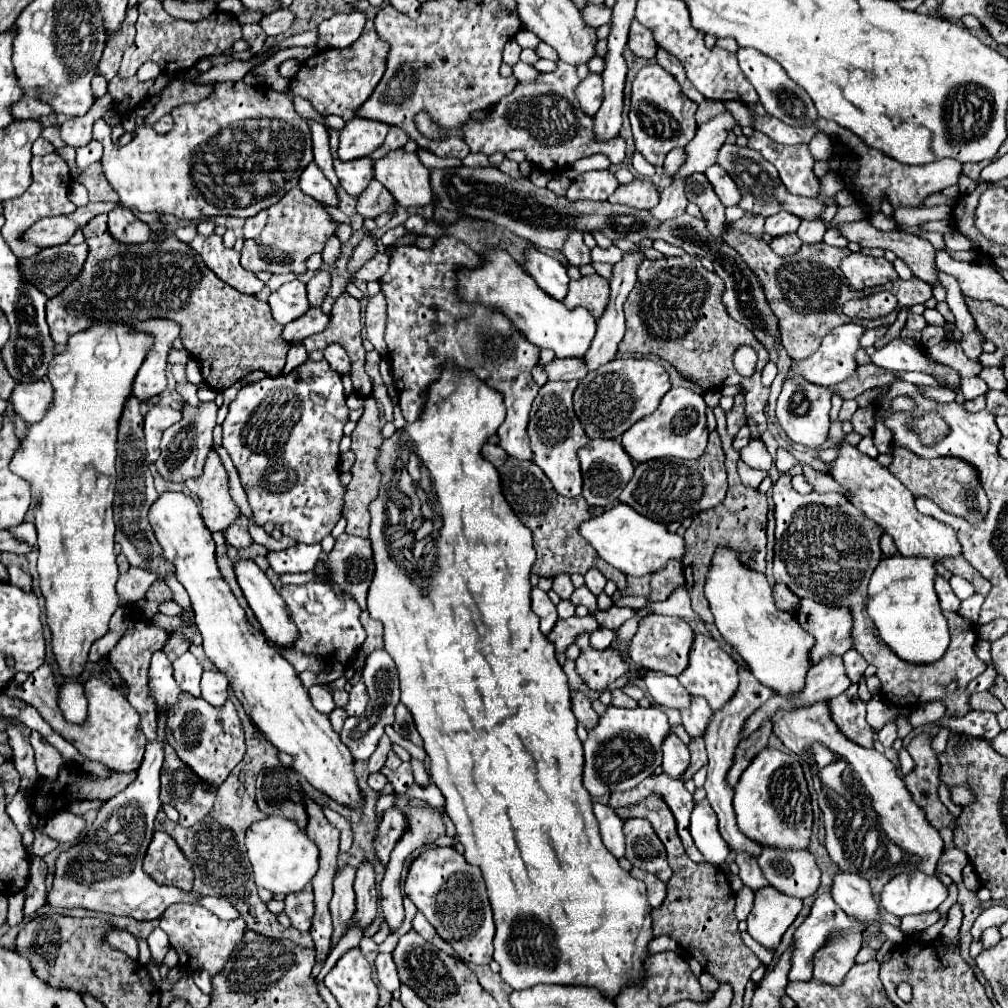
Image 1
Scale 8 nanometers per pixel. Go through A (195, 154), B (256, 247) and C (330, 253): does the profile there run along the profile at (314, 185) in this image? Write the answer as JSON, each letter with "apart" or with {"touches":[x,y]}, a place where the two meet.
{"A":{"touches":[302,171]},"B":{"touches":[308,194]},"C":"apart"}

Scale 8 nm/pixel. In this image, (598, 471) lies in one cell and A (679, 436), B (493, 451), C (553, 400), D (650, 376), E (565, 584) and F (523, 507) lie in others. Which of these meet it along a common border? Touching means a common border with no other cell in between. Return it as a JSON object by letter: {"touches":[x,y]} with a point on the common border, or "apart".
{"A":{"touches":[626,451]},"B":"apart","C":{"touches":[580,466]},"D":{"touches":[604,438]},"E":"apart","F":{"touches":[585,500]}}

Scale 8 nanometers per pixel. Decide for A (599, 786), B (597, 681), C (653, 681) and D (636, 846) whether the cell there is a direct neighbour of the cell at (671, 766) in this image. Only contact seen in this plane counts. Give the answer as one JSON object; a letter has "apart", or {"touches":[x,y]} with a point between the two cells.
{"A":{"touches":[660,747]},"B":"apart","C":"apart","D":"apart"}

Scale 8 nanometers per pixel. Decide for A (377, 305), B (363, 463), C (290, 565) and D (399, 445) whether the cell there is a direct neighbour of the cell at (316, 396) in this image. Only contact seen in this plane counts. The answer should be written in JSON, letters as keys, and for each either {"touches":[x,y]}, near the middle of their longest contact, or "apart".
{"A":"apart","B":{"touches":[343,502]},"C":{"touches":[307,543]},"D":"apart"}

